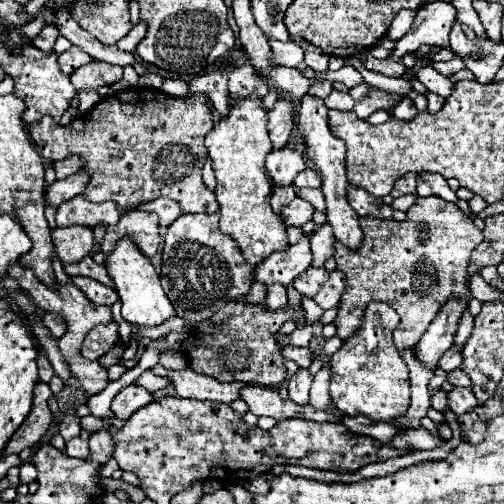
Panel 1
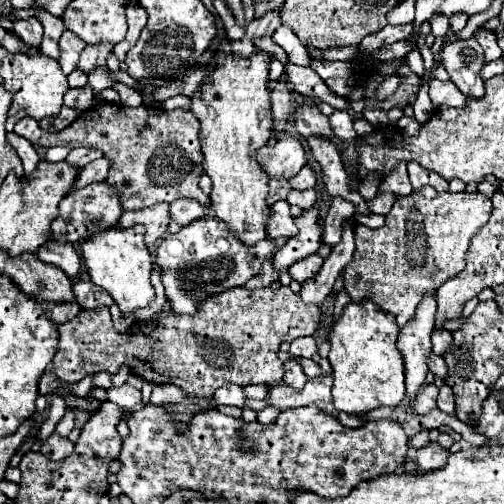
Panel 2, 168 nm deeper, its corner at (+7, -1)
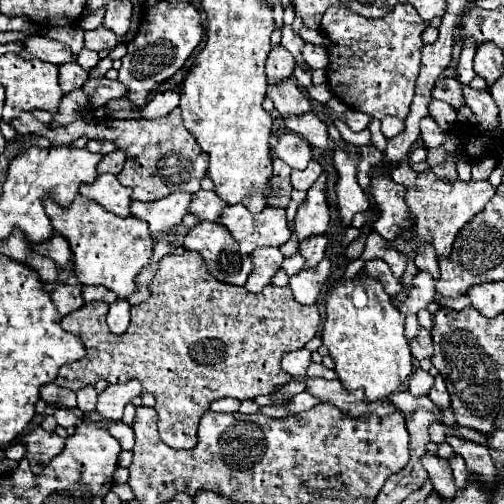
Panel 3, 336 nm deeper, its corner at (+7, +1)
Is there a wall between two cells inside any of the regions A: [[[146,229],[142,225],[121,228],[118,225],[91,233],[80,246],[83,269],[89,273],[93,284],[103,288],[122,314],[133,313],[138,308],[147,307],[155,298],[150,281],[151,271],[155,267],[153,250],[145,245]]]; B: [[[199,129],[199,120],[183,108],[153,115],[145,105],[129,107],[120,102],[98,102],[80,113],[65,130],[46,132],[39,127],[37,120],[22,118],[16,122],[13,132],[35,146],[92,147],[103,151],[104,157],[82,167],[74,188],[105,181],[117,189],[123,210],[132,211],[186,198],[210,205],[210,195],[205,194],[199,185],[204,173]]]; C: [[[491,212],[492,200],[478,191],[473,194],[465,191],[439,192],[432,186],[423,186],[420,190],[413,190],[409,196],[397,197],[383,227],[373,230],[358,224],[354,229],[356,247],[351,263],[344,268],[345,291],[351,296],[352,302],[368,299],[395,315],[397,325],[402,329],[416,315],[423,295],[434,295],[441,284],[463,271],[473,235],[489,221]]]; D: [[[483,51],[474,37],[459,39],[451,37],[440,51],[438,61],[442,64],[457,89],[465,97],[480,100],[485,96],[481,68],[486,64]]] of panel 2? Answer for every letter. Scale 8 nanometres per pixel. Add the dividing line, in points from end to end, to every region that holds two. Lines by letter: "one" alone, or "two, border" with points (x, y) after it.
A: one
B: two, border (104, 158), (111, 165), (105, 180)
C: one
D: one

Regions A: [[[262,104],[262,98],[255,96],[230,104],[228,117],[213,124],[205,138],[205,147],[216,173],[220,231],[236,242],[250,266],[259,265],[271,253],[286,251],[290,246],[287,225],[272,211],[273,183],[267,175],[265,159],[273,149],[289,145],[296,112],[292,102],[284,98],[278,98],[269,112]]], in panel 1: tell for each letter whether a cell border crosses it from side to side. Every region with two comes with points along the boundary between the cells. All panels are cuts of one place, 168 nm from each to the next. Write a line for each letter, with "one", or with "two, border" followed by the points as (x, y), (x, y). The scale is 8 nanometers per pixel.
A: two, border (268, 112), (266, 130), (273, 148)

